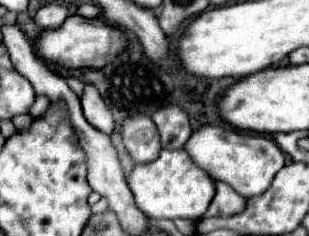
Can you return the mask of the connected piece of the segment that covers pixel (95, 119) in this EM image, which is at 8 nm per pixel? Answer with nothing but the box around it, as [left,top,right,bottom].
[81,84,115,134]

